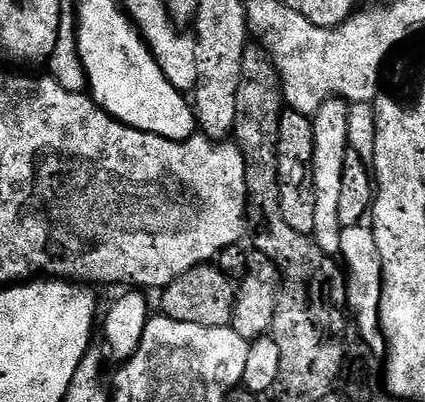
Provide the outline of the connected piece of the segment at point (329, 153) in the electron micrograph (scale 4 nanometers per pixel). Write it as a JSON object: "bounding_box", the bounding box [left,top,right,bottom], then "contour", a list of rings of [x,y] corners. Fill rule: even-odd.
{"bounding_box":[312,97,350,258],"contour":[[[330,97],[312,117],[314,126],[314,194],[316,195],[316,225],[312,236],[329,258],[338,257],[342,251],[340,234],[342,228],[338,217],[338,199],[341,198],[341,173],[345,154],[349,151],[348,116],[350,103],[338,97]]]}

